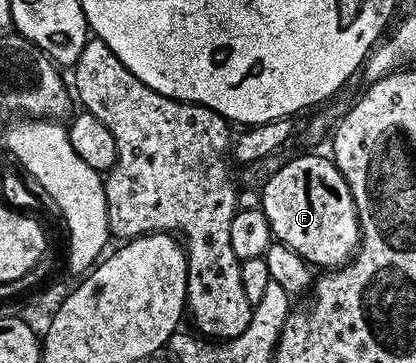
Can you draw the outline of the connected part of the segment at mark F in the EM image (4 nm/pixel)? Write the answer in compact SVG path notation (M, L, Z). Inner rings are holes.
M298 156L287 164L282 164L266 180L262 188L260 211L266 215L271 237L277 243L287 244L296 254L305 258L306 263L322 270L333 270L346 263L354 255L360 233L358 230L358 211L352 198L352 190L340 174L333 159L322 156Z

